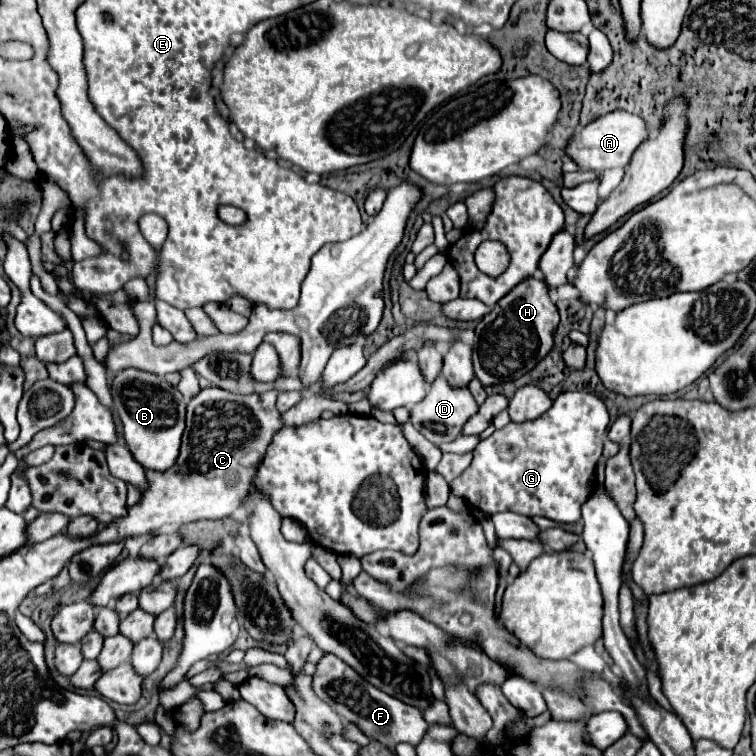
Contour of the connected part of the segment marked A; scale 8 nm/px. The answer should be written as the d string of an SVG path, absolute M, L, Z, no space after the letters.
M610 112L606 116L600 116L598 120L592 120L586 124L578 136L570 138L564 146L564 152L570 160L574 160L580 168L586 170L610 170L610 168L626 168L630 162L632 152L638 148L642 140L648 138L648 130L644 120L640 116L630 114L630 112Z

